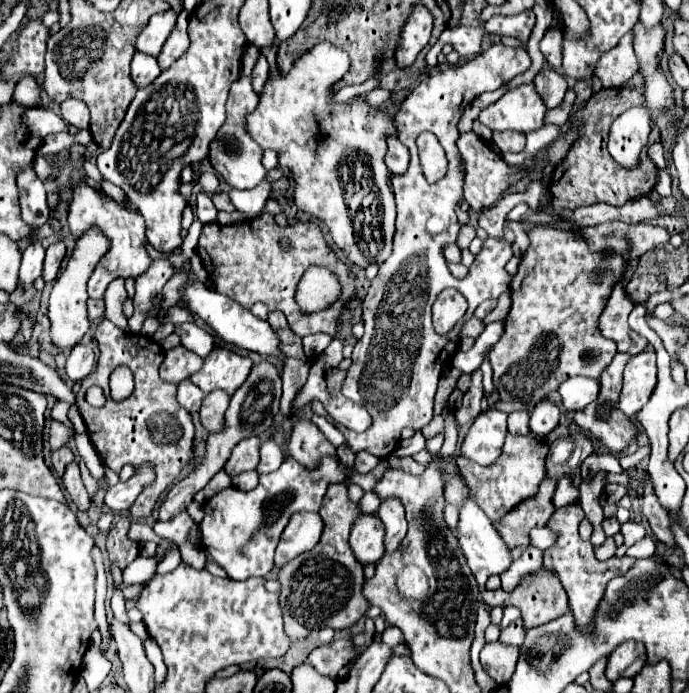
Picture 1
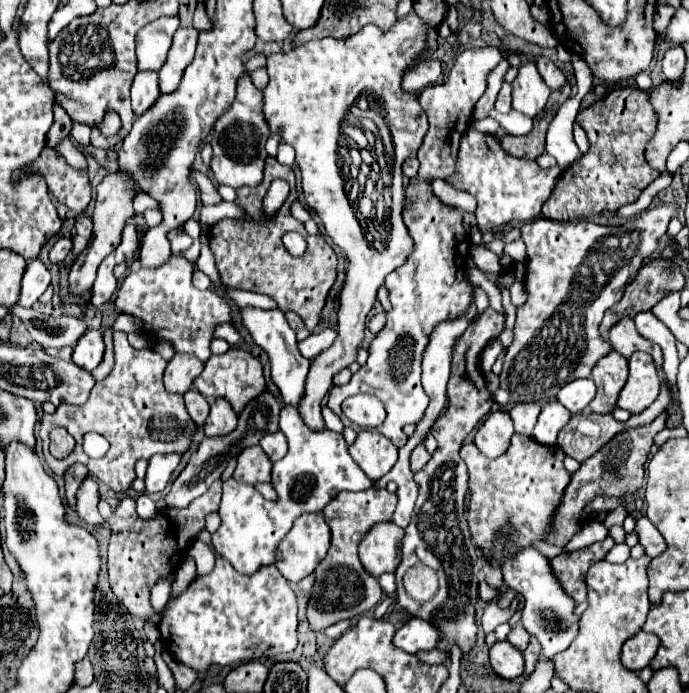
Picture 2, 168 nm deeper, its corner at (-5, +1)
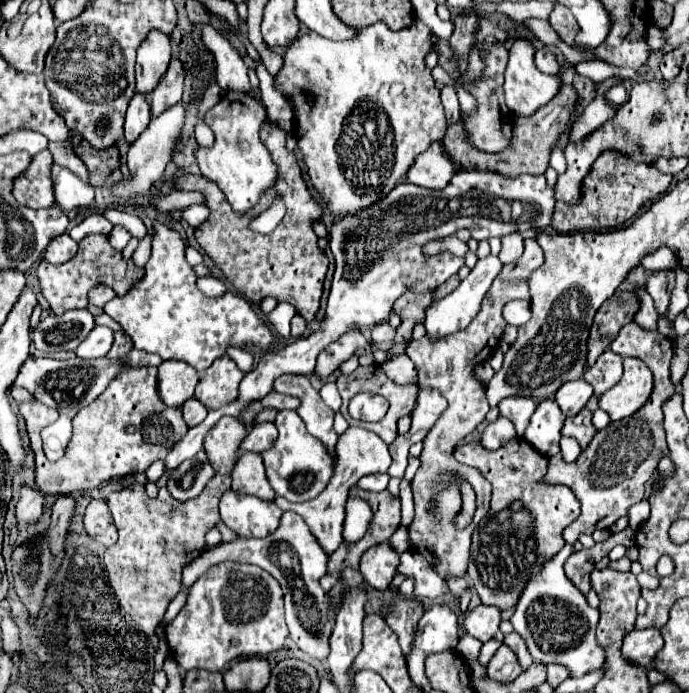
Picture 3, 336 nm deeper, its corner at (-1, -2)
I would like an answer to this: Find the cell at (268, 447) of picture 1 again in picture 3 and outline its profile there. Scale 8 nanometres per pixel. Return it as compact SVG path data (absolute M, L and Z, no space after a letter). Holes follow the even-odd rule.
M265 421L265 423L255 423L251 433L245 437L243 441L243 449L245 451L255 451L255 453L261 453L263 449L267 449L277 437L277 427L275 423L271 421Z

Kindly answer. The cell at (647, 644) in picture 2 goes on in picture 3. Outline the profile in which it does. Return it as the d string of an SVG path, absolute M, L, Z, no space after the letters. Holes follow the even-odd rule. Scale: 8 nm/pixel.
M655 627L633 629L631 633L625 635L621 653L627 661L647 667L655 659L657 651L661 647L663 647L663 637L661 637L659 629L655 629Z

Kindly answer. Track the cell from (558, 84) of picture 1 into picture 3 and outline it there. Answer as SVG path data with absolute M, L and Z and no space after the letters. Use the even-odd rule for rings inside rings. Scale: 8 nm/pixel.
M541 47L541 49L535 53L535 65L537 65L539 71L543 71L543 73L547 73L547 75L559 73L559 61L557 61L555 53L549 51L549 49L543 49L543 47Z

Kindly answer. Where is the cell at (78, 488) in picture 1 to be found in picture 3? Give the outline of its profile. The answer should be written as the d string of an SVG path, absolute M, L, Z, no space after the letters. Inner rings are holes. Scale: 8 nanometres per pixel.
M93 499L85 511L85 531L105 547L117 543L117 527L103 499Z

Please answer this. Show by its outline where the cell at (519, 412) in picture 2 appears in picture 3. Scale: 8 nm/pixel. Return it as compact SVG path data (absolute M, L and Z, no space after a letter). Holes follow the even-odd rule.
M507 397L499 403L499 413L513 421L517 435L523 435L527 421L535 413L535 401L531 397Z

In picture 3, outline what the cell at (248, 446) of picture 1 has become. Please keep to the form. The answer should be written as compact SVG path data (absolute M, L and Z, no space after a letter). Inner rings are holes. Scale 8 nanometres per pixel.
M243 453L239 457L239 461L235 463L231 477L233 477L233 489L237 493L255 495L263 501L275 499L275 491L271 489L267 477L265 477L263 459L259 453Z

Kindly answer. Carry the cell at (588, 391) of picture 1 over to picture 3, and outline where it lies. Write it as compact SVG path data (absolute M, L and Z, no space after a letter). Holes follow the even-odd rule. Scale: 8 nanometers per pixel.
M585 379L579 381L567 381L567 385L563 385L557 393L555 393L555 401L559 403L561 411L567 417L575 417L591 399L593 389Z

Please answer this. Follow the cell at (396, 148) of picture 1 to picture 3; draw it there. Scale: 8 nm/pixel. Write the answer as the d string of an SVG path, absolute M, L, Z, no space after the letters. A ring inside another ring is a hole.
M433 143L425 153L421 153L411 169L407 171L407 179L415 185L443 189L455 173L455 165L443 153L443 143Z

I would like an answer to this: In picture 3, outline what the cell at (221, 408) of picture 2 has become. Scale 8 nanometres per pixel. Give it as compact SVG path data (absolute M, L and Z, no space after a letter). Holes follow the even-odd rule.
M221 417L219 425L211 429L205 437L205 455L211 467L219 475L229 475L237 461L237 451L245 439L247 431L243 423L235 417Z

